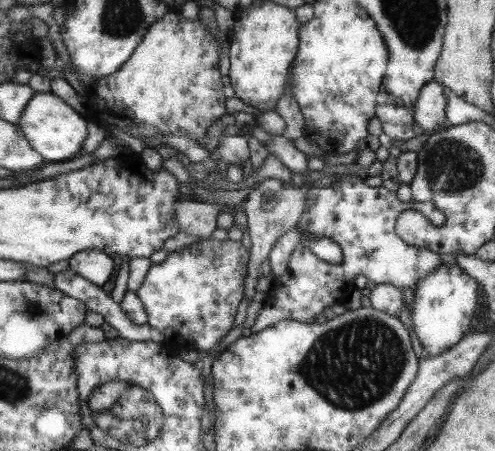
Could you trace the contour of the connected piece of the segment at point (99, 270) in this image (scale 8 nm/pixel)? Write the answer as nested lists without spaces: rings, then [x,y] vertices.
[[[89,249],[69,260],[70,268],[79,276],[97,284],[107,284],[117,272],[115,260],[107,252]]]

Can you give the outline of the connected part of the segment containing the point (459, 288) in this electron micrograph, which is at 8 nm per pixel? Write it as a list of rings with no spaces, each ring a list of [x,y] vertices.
[[[442,264],[429,275],[418,280],[412,290],[413,309],[409,318],[413,324],[415,338],[428,357],[435,357],[459,343],[469,330],[469,320],[477,306],[478,282],[470,278],[456,264]]]

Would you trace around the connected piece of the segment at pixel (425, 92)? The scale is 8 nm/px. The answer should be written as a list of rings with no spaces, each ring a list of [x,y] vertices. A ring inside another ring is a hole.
[[[432,80],[421,88],[414,108],[414,120],[430,135],[446,126],[445,118],[445,86]]]

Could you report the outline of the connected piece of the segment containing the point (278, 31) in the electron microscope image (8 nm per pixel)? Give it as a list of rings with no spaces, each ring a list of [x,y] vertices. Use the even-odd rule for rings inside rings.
[[[263,2],[259,6],[250,4],[233,10],[233,14],[233,27],[226,34],[226,40],[230,62],[228,77],[234,96],[261,113],[273,111],[283,92],[285,78],[288,78],[287,70],[298,54],[297,28],[301,24],[297,24],[293,10],[273,2]]]

